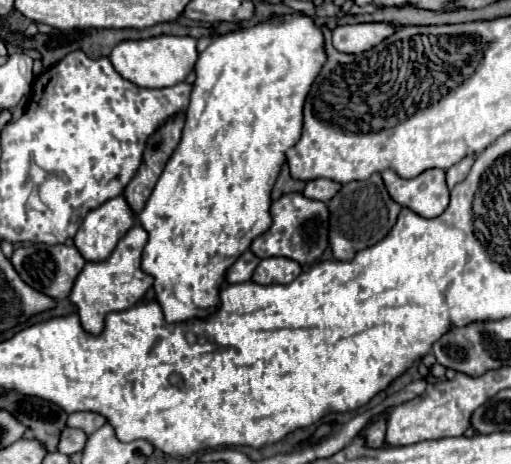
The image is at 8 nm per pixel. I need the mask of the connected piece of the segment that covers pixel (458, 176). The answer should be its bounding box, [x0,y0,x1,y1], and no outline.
[446,156,476,188]

